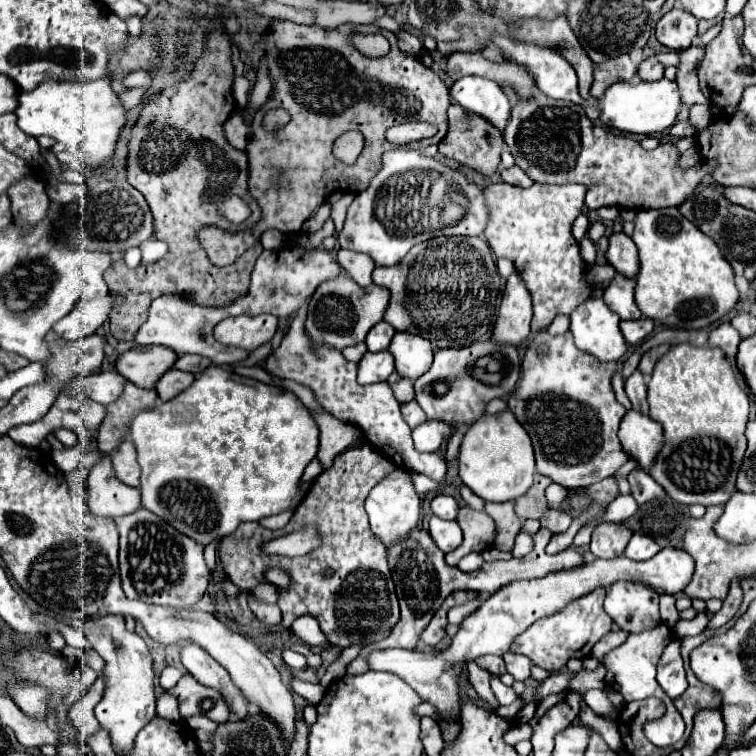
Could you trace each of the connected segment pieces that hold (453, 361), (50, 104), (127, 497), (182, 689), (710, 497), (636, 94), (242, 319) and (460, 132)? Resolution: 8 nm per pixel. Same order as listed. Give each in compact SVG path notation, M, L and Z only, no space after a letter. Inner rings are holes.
M495 340L477 342L467 348L437 350L433 366L415 380L415 400L427 418L445 420L451 426L463 426L481 418L485 406L493 398L509 396L519 380L519 354L511 344L497 344ZM451 382L455 382L461 396L451 396Z
M43 80L37 88L19 94L19 106L15 110L17 124L29 136L51 136L65 144L87 166L105 164L115 150L115 142L121 126L125 124L125 110L117 94L111 90L109 80L93 82L57 82Z
M109 456L101 458L89 472L89 508L95 516L127 516L141 508L137 488L123 484L111 466Z
M185 674L169 692L179 698L181 716L203 714L213 722L227 722L231 718L231 708L225 696L211 686L203 686L191 674Z
M677 344L655 364L649 390L649 416L663 426L665 444L659 450L655 464L649 468L649 474L657 484L665 488L665 492L677 500L679 504L725 504L731 494L737 490L735 480L741 468L747 440L745 440L745 424L749 416L749 396L739 388L733 368L727 362L725 354L719 348L709 346L693 346L693 344Z
M663 78L657 82L615 82L607 94L605 100L599 100L599 106L603 110L601 122L609 128L617 128L621 132L631 134L661 134L669 126L673 126L679 110L681 110L681 94L675 82Z
M273 314L237 316L237 318L225 318L215 326L215 340L227 346L253 352L261 344L269 342L275 330L277 330L277 316Z
M453 104L449 108L449 132L445 136L445 140L441 140L439 144L439 152L447 158L453 158L485 176L491 176L497 172L499 162L501 162L501 148L503 148L503 134L499 128L495 128L493 124L485 122L483 116L477 116L473 112L463 110L459 104Z

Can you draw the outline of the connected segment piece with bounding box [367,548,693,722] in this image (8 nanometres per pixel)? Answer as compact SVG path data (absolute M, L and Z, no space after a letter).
M663 548L645 562L635 562L635 560L629 560L627 556L619 556L613 560L597 558L593 562L581 564L571 570L551 572L543 578L515 580L507 586L501 586L491 596L487 596L483 604L459 624L459 630L453 636L451 646L447 650L437 654L403 650L403 648L373 650L367 658L367 664L371 670L383 670L383 672L401 676L409 686L417 688L417 692L427 702L437 706L443 720L453 722L453 720L459 720L459 676L463 674L465 664L469 660L475 660L485 654L495 654L495 656L507 654L513 640L521 632L525 632L525 628L529 628L535 620L561 612L561 608L569 604L569 600L581 598L599 586L609 588L615 580L631 580L631 582L649 584L659 594L677 596L677 594L683 594L691 576L693 576L693 558L685 550Z

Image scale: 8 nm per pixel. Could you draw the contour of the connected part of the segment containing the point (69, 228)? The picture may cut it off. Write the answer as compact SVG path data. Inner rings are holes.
M101 180L89 190L89 194L77 202L65 204L57 218L51 222L51 238L57 244L69 248L85 248L89 252L109 252L125 254L133 246L141 246L153 240L153 214L147 200L129 182L121 180Z

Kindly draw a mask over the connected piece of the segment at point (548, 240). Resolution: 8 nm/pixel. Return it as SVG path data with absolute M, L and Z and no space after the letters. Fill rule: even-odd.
M499 182L489 184L483 192L491 212L485 228L487 244L497 258L509 258L515 264L517 274L529 288L533 296L531 332L545 330L557 314L571 314L591 296L591 288L585 284L589 266L581 260L579 244L571 234L571 224L583 210L587 188L581 184L519 188Z

